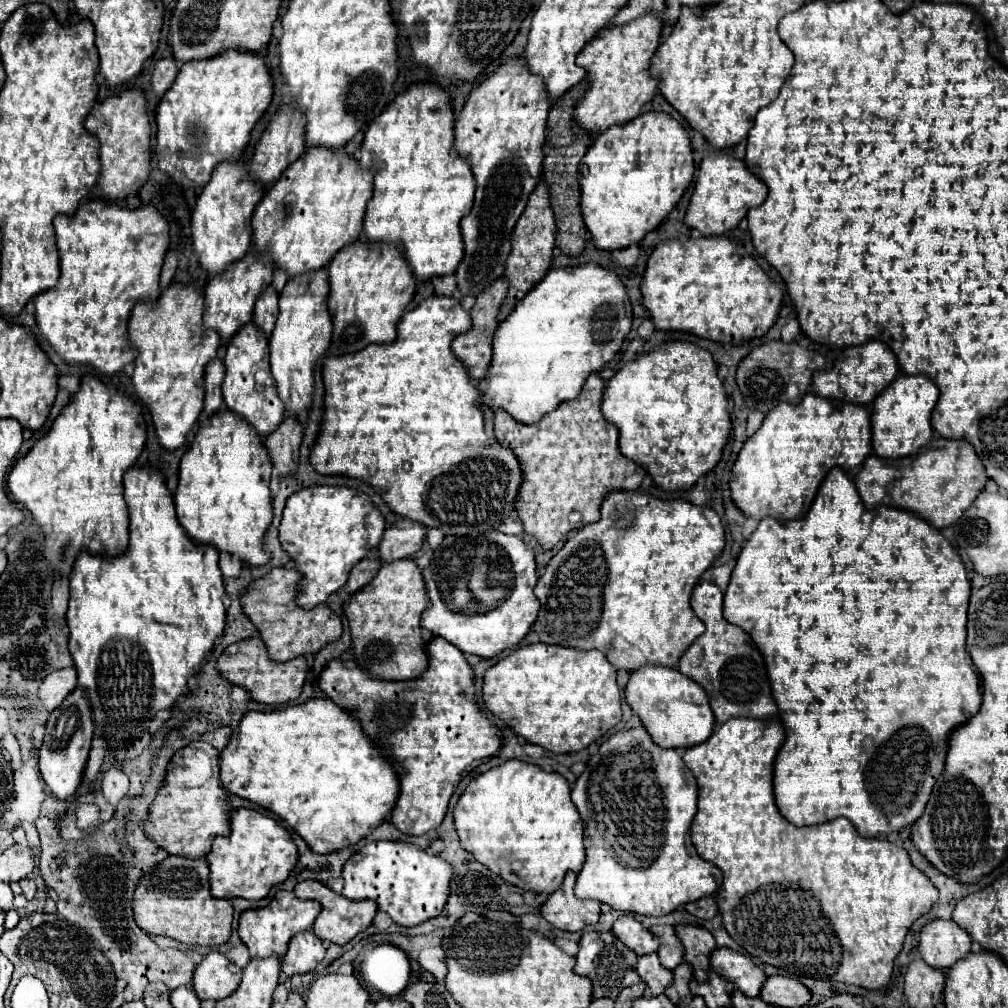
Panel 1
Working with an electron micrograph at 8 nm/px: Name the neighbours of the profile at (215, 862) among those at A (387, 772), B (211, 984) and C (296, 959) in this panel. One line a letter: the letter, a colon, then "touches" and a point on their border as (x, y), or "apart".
A: touches (283, 823)
B: apart
C: apart

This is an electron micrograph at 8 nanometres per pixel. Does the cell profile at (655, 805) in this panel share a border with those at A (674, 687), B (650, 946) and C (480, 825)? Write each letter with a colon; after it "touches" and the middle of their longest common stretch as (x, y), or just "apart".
A: touches (656, 742)
B: touches (633, 914)
C: touches (583, 828)

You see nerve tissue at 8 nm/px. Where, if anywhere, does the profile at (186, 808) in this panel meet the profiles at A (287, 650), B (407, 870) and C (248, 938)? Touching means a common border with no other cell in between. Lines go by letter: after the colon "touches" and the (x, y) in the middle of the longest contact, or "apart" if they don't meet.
A: apart
B: apart
C: apart

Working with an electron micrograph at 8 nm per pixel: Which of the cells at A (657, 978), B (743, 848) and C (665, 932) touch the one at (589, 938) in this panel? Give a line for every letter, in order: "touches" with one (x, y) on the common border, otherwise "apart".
A: touches (636, 970)
B: apart
C: apart

